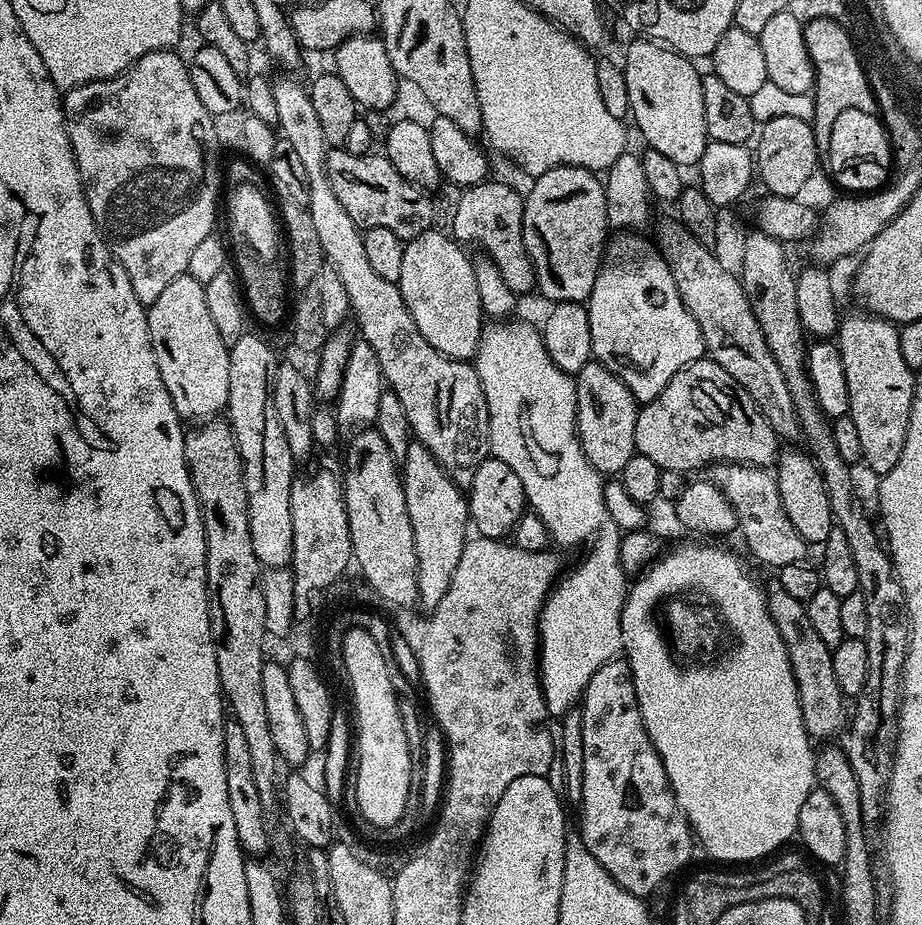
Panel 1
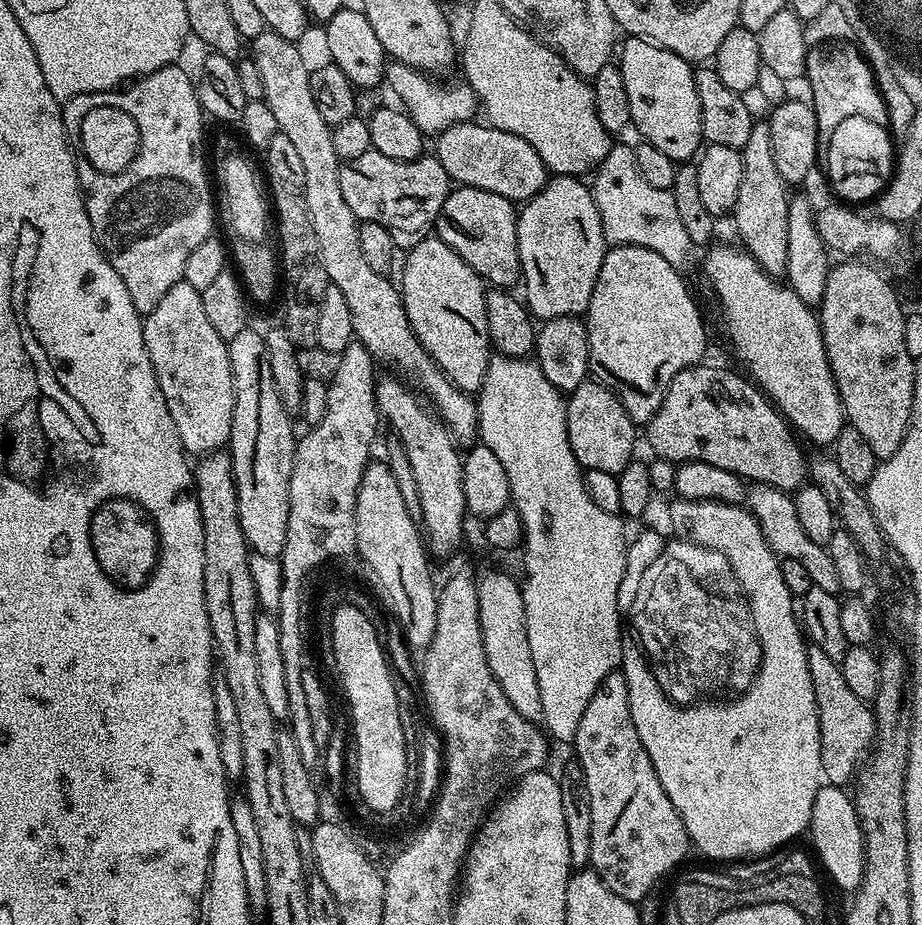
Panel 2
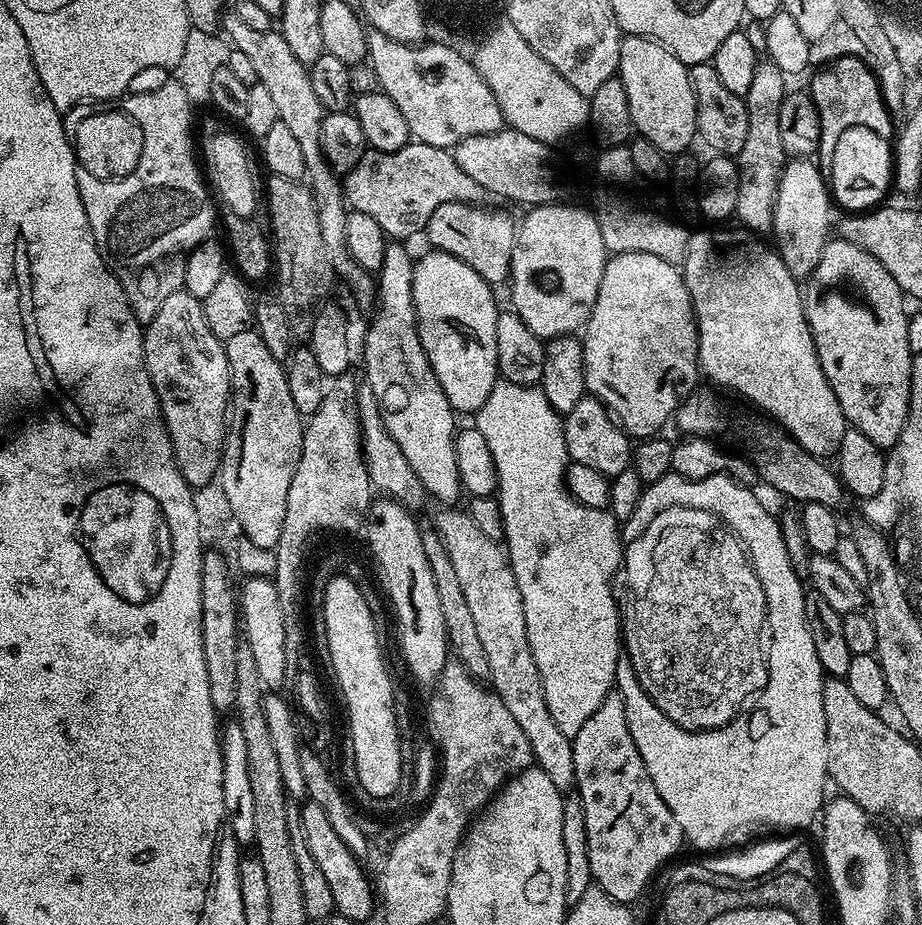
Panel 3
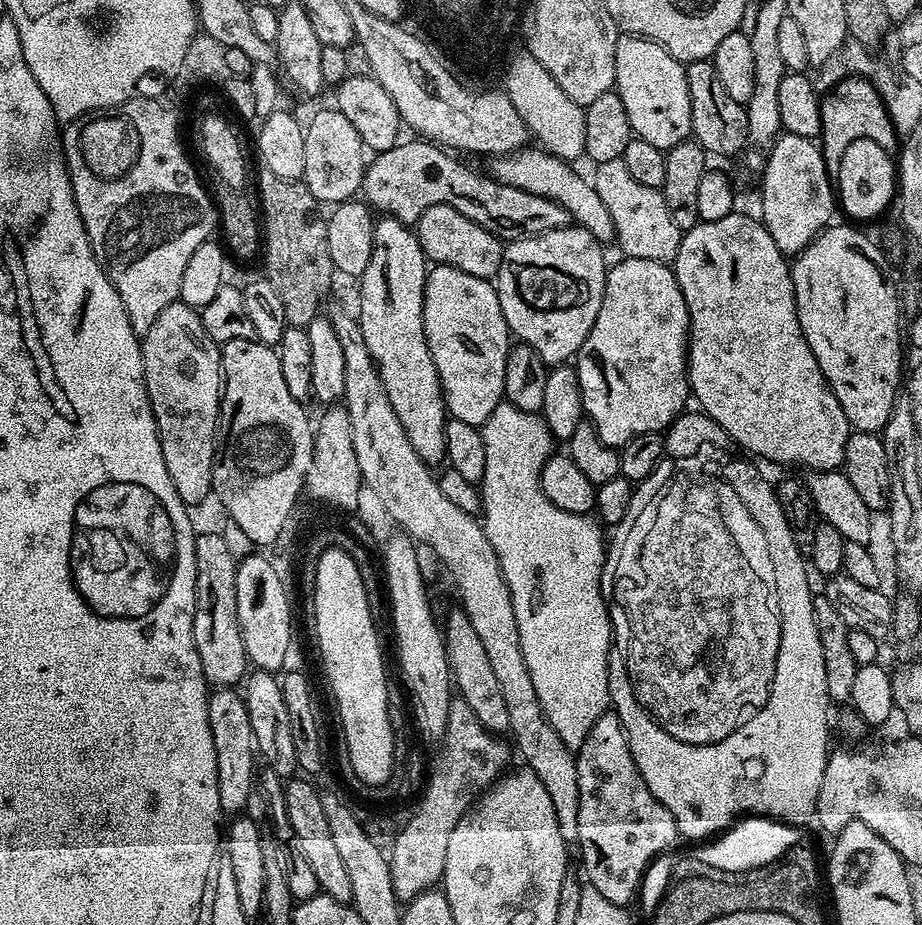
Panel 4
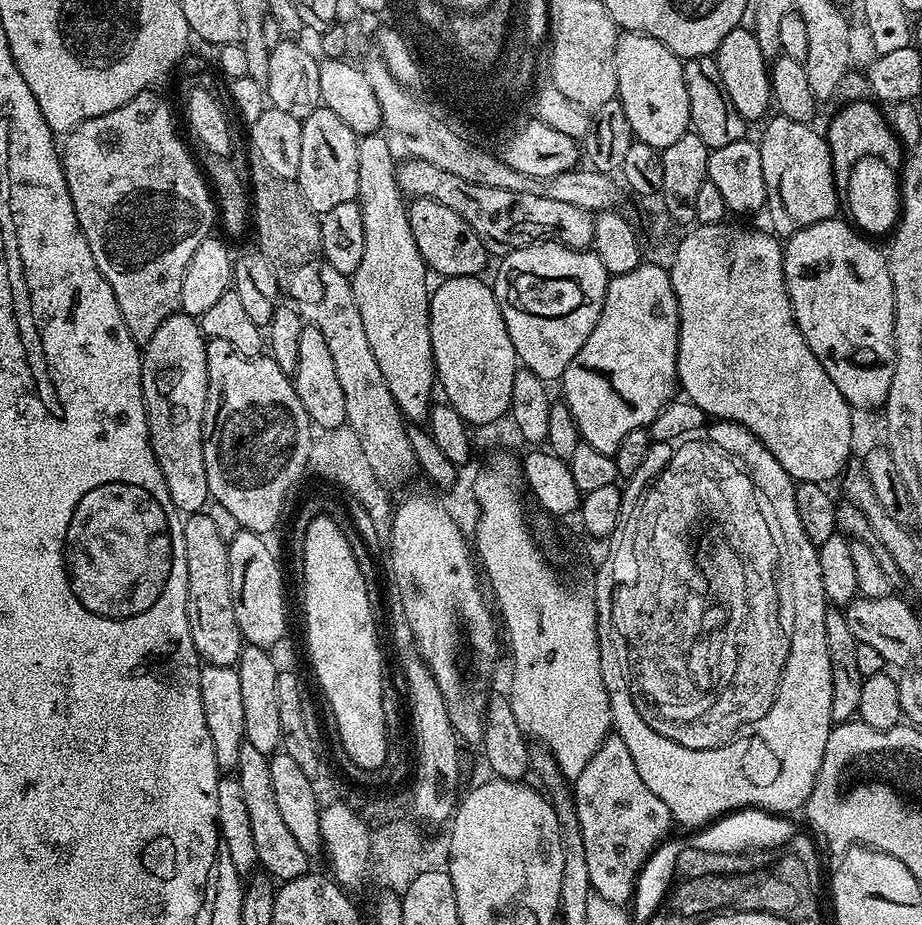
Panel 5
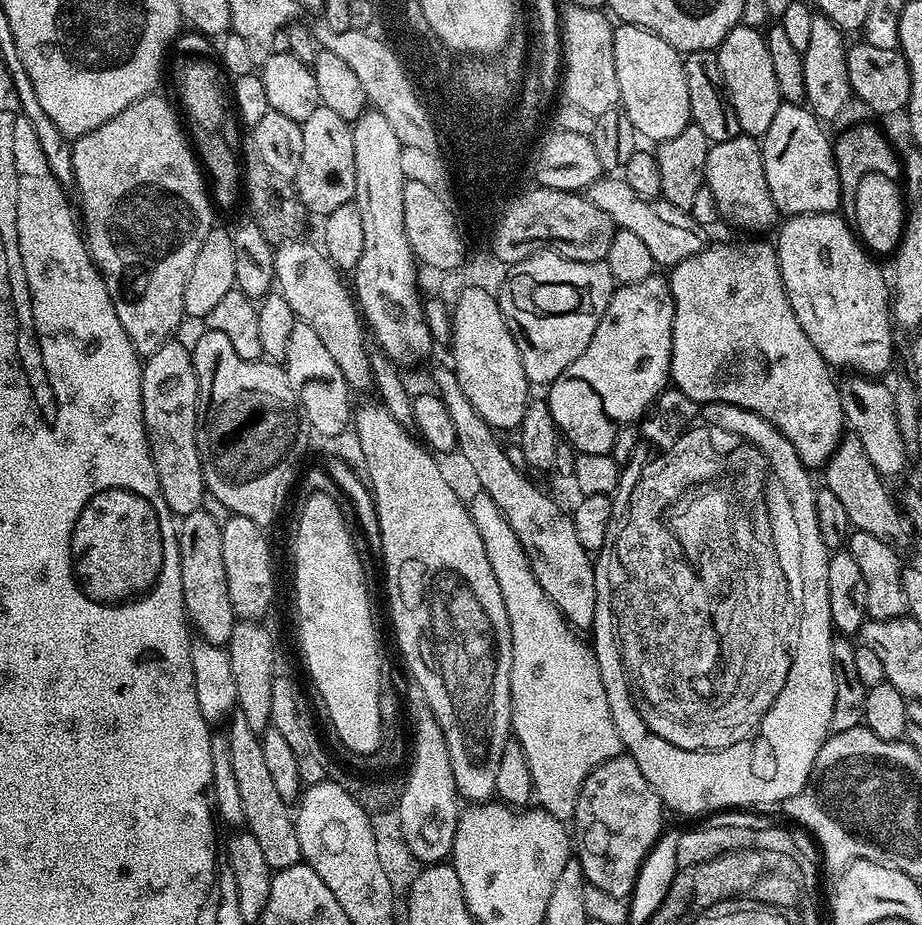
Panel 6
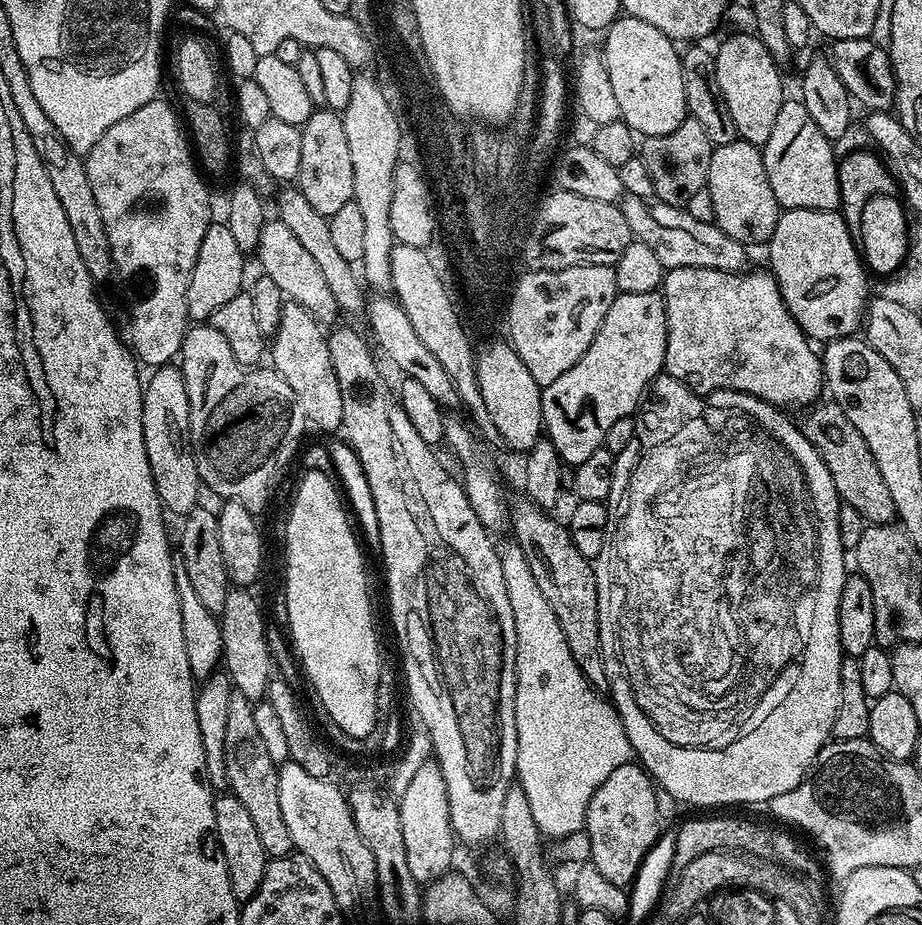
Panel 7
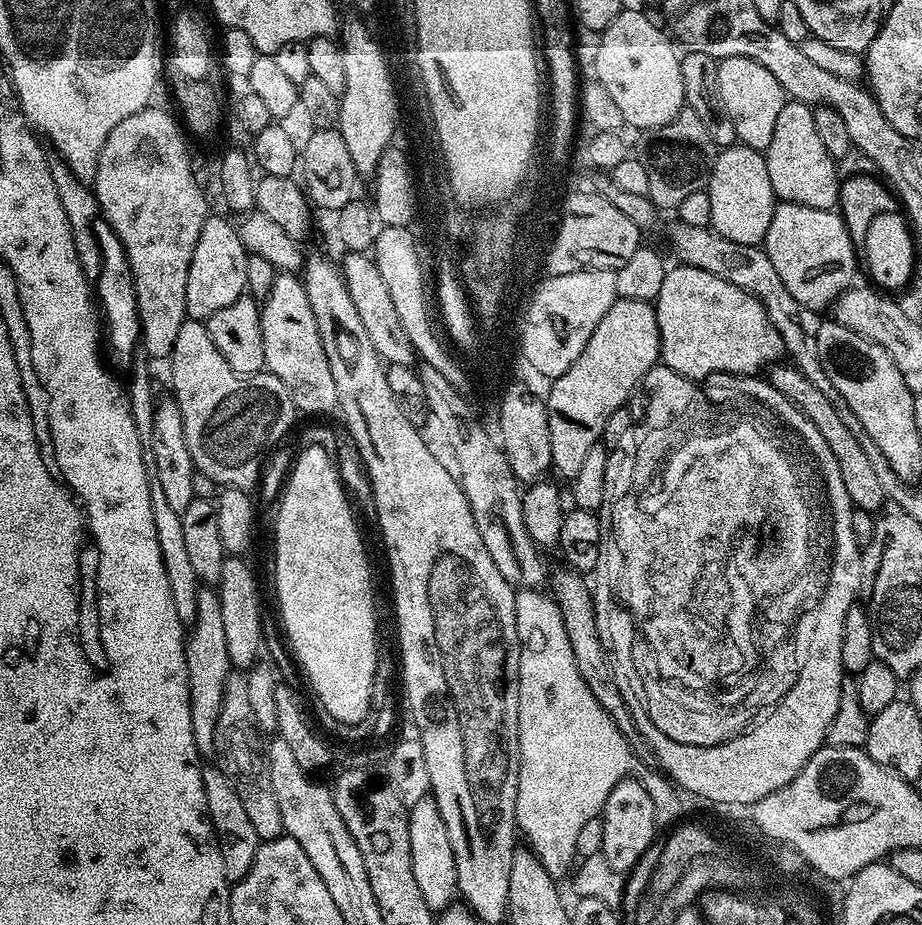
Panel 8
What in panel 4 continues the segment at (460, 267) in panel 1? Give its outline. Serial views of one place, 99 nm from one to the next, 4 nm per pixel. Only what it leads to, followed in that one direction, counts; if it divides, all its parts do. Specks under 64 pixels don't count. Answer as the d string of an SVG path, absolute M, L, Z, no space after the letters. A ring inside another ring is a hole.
M437 264L429 267L424 287L424 333L430 346L430 358L434 358L434 366L438 370L447 415L458 422L483 426L486 418L490 418L504 400L506 354L510 347L510 333L498 302L495 283L466 274L466 270L458 270L454 266Z

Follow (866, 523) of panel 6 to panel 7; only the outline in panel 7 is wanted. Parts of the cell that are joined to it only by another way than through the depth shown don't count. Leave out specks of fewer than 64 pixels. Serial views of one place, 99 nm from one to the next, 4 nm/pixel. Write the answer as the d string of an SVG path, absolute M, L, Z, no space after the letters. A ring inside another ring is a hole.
M824 398L811 405L804 414L798 420L802 434L814 442L818 454L822 454L822 462L830 466L841 501L854 506L854 510L858 510L868 524L893 523L897 519L894 498L890 498L890 489L878 470L878 462L874 462L874 454L870 454L870 446L866 446L866 438L858 434L858 429L850 418L846 418L842 406Z

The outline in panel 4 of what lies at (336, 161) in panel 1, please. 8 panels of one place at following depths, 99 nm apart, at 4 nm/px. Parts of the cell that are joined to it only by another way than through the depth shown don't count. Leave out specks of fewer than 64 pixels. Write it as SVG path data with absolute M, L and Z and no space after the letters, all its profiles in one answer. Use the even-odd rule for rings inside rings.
M423 138L412 139L416 140L410 141L409 144L407 142L395 144L390 150L375 153L367 161L362 196L377 213L387 214L394 217L395 220L400 220L403 224L415 226L422 218L422 214L430 210L430 206L442 206L443 204L454 206L458 214L466 214L466 218L470 218L475 224L482 226L502 242L510 241L516 232L522 232L524 229L540 231L540 228L551 227L553 224L561 224L563 228L569 227L568 210L558 202L550 198L538 198L534 194L526 194L526 190L518 190L514 186L503 184L501 188L497 188L497 181L492 179L491 175L479 176L466 165L459 164L455 160L457 157L449 154L443 147Z

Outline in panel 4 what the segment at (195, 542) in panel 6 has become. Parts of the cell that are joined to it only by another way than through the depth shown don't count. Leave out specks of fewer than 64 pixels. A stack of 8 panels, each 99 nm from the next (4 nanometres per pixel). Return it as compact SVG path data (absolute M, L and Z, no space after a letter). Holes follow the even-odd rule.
M200 532L194 546L196 581L194 582L194 646L202 662L202 674L213 689L236 686L250 671L242 630L238 626L238 590L236 565L223 535Z

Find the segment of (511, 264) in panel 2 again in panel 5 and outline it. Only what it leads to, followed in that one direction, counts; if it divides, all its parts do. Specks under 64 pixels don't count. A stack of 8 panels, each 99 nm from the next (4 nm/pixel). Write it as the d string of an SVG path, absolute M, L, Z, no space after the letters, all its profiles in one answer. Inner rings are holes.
M417 196L408 204L408 217L410 218L410 231L414 234L414 242L418 242L418 254L422 254L425 265L433 273L437 272L437 277L447 278L450 276L480 276L483 268L490 261L490 253L484 248L482 238L474 234L474 230L450 206L442 206L436 200L431 200L429 196Z

